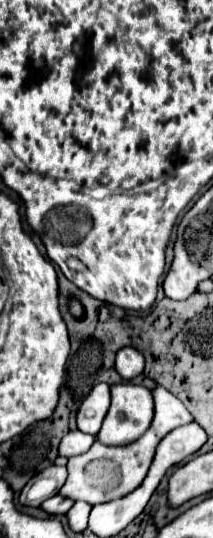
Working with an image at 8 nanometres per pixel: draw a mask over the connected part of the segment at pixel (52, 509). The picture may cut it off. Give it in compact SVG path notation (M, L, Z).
M54 495L54 497L46 499L40 507L42 507L48 515L66 515L72 505L74 505L72 499L66 499L66 497L62 497L62 495Z

